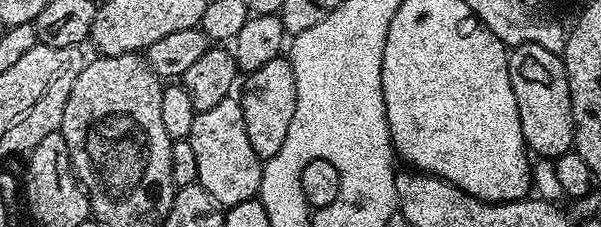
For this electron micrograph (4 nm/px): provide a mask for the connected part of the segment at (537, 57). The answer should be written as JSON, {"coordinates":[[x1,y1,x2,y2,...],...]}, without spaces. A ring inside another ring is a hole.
{"coordinates":[[522,42,520,46,510,47,507,63,509,84,513,84,513,96,517,96,517,112,521,116,521,132,527,141,528,151,540,159,557,159,563,154,572,153,575,145,575,121,569,96,569,80,562,57,536,42]]}

